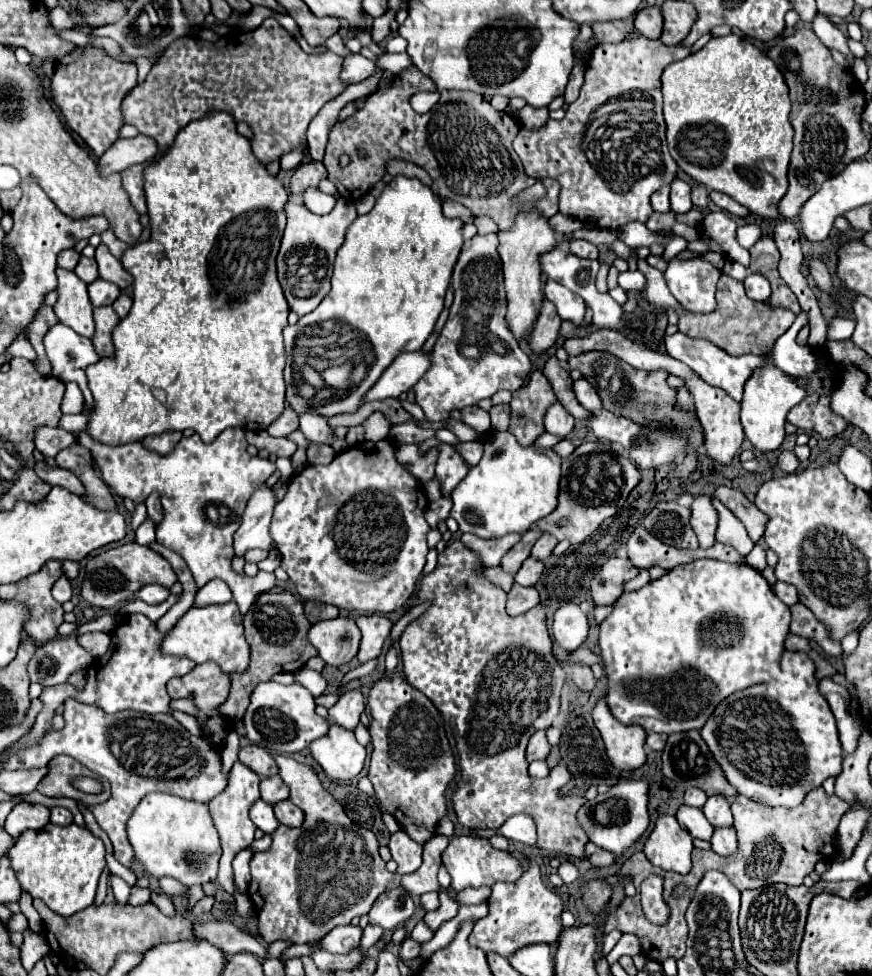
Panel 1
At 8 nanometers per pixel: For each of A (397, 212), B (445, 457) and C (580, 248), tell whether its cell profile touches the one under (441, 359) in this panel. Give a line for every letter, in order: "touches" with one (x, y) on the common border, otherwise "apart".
A: touches (455, 263)
B: apart
C: apart

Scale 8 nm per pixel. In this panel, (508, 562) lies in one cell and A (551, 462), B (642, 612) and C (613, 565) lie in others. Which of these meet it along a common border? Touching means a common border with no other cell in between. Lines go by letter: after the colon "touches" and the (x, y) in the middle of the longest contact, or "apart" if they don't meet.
A: touches (527, 529)
B: apart
C: apart

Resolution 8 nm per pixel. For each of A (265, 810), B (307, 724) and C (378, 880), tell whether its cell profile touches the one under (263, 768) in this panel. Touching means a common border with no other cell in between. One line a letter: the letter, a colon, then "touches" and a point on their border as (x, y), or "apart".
A: apart
B: touches (263, 748)
C: touches (277, 764)

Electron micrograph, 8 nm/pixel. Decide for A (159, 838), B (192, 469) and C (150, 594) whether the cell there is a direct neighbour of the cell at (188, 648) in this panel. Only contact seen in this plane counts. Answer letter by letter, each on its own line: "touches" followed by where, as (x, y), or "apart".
A: apart
B: touches (238, 607)
C: apart

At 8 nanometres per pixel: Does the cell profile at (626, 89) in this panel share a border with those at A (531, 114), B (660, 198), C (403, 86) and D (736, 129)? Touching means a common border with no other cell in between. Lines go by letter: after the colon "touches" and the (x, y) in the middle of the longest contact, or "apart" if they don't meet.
A: touches (536, 128)
B: touches (653, 193)
C: touches (521, 159)
D: touches (662, 110)

